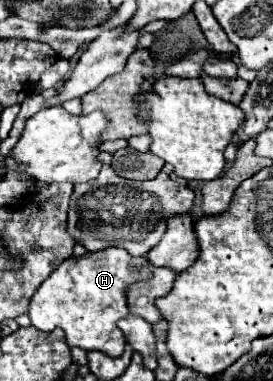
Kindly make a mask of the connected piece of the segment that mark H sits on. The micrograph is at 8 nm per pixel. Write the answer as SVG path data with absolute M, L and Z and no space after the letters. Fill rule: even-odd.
M106 248L106 252L88 252L80 258L70 256L40 284L30 300L28 316L32 326L42 332L62 328L66 332L68 346L80 346L82 350L100 350L108 356L120 356L126 340L118 328L118 320L128 316L128 288L140 280L152 276L154 266L146 256L134 258L124 248Z

